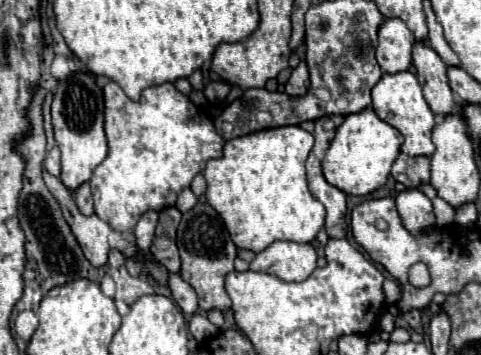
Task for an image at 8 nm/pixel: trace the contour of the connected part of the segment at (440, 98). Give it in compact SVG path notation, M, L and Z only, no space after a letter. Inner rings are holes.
M416 42L414 50L412 50L412 58L414 58L414 66L418 70L418 82L422 86L424 98L430 106L430 110L436 116L444 116L444 114L452 114L454 112L454 94L448 86L448 78L446 78L446 64L442 62L442 58L424 42Z

